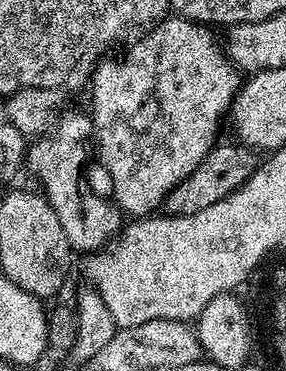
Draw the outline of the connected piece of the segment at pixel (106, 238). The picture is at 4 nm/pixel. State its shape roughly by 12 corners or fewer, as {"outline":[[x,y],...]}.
{"outline":[[66,110],[27,143],[26,170],[73,251],[120,233],[122,214],[84,179],[91,117]]}

